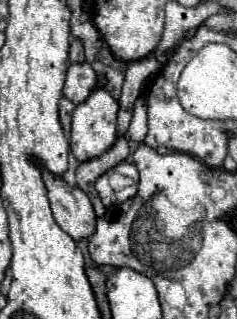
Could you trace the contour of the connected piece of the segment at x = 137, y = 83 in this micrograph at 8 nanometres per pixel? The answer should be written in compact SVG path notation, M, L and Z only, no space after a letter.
M154 54L142 58L142 60L136 60L136 62L132 62L128 66L126 80L124 80L124 86L122 86L122 96L118 100L118 104L120 104L120 112L118 112L118 134L126 134L128 132L130 118L132 118L132 108L134 108L134 102L138 100L138 96L142 92L144 82L152 74L158 74L162 68L164 68L164 64L160 60L156 60Z

